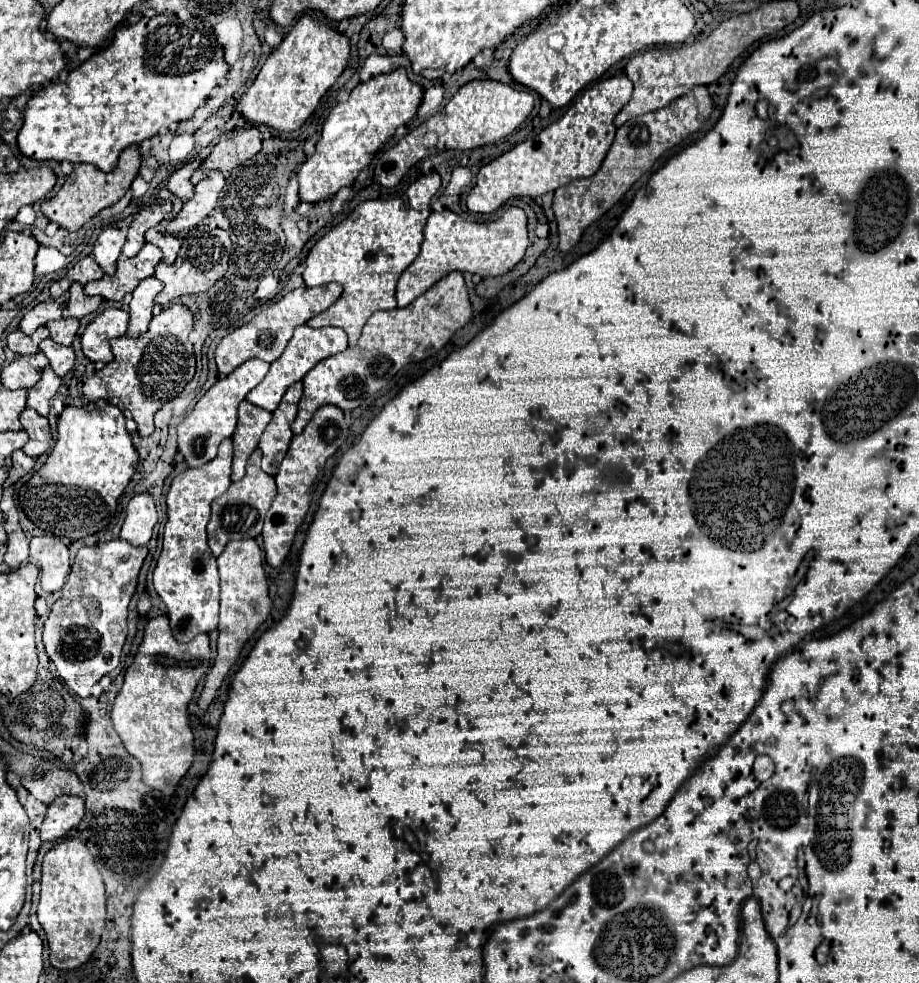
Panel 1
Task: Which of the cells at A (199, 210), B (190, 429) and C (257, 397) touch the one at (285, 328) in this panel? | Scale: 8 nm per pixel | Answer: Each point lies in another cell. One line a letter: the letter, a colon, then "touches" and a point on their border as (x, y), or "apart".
A: apart
B: touches (248, 360)
C: touches (287, 342)

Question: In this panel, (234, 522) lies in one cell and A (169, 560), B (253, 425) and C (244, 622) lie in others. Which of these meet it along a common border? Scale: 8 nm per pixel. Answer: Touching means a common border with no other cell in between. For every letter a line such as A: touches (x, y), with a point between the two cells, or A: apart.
A: touches (209, 519)
B: touches (246, 466)
C: touches (224, 548)

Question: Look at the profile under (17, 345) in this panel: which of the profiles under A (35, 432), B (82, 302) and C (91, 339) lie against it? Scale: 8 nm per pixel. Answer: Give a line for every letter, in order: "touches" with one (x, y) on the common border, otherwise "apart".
A: apart
B: apart
C: apart

